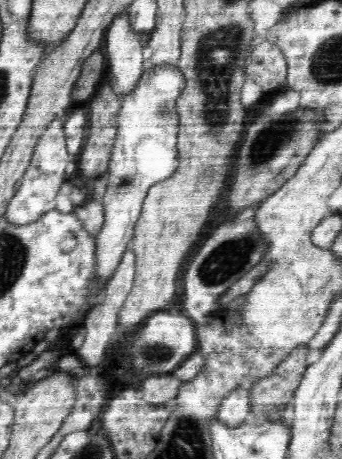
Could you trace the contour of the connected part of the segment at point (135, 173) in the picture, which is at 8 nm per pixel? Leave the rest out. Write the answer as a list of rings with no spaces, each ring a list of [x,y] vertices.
[[[161,63],[157,65],[157,67],[151,67],[151,69],[146,69],[143,71],[143,75],[139,77],[139,83],[132,88],[132,91],[129,91],[127,95],[121,99],[121,107],[119,109],[119,119],[118,119],[118,132],[116,135],[115,145],[111,154],[110,162],[108,163],[108,171],[107,171],[107,190],[104,192],[102,196],[102,206],[104,207],[104,224],[102,225],[101,231],[97,235],[97,243],[95,244],[95,252],[97,253],[97,274],[98,277],[94,279],[94,289],[90,291],[91,294],[95,293],[95,291],[99,291],[103,289],[108,281],[108,279],[113,275],[115,268],[118,263],[121,261],[122,255],[127,251],[127,249],[131,246],[131,241],[135,224],[138,222],[140,213],[141,213],[141,205],[143,205],[145,195],[147,195],[147,191],[149,191],[149,187],[151,185],[156,185],[159,181],[164,181],[165,179],[169,179],[171,174],[177,169],[177,113],[175,113],[175,101],[177,101],[177,97],[181,95],[181,89],[185,87],[185,76],[182,71],[179,71],[179,68],[175,66],[175,64],[169,63]]]

